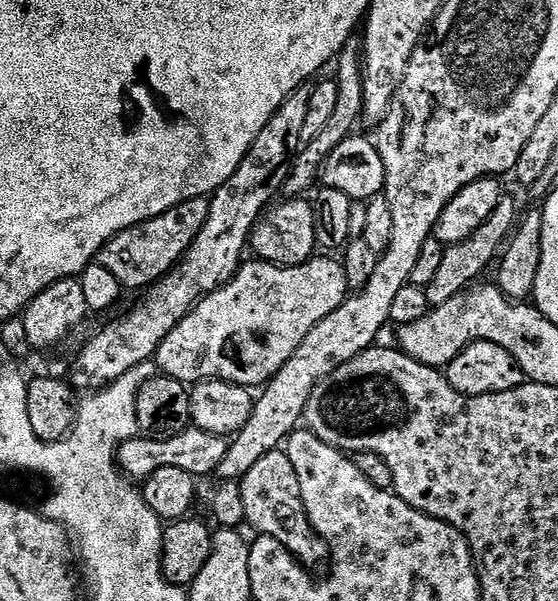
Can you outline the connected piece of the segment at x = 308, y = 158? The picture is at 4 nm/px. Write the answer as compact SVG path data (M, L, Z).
M354 36L347 40L347 44L337 54L335 59L335 67L337 66L337 75L335 81L339 88L339 104L335 104L335 113L329 117L327 125L323 127L323 132L319 132L319 136L315 136L315 140L304 143L296 151L295 157L292 159L291 165L288 167L283 183L283 190L289 196L305 196L318 185L321 177L321 169L327 160L327 156L331 156L331 152L335 152L335 148L339 148L339 144L343 144L343 140L347 140L354 133L353 130L362 121L361 113L363 112L363 42L360 37Z

